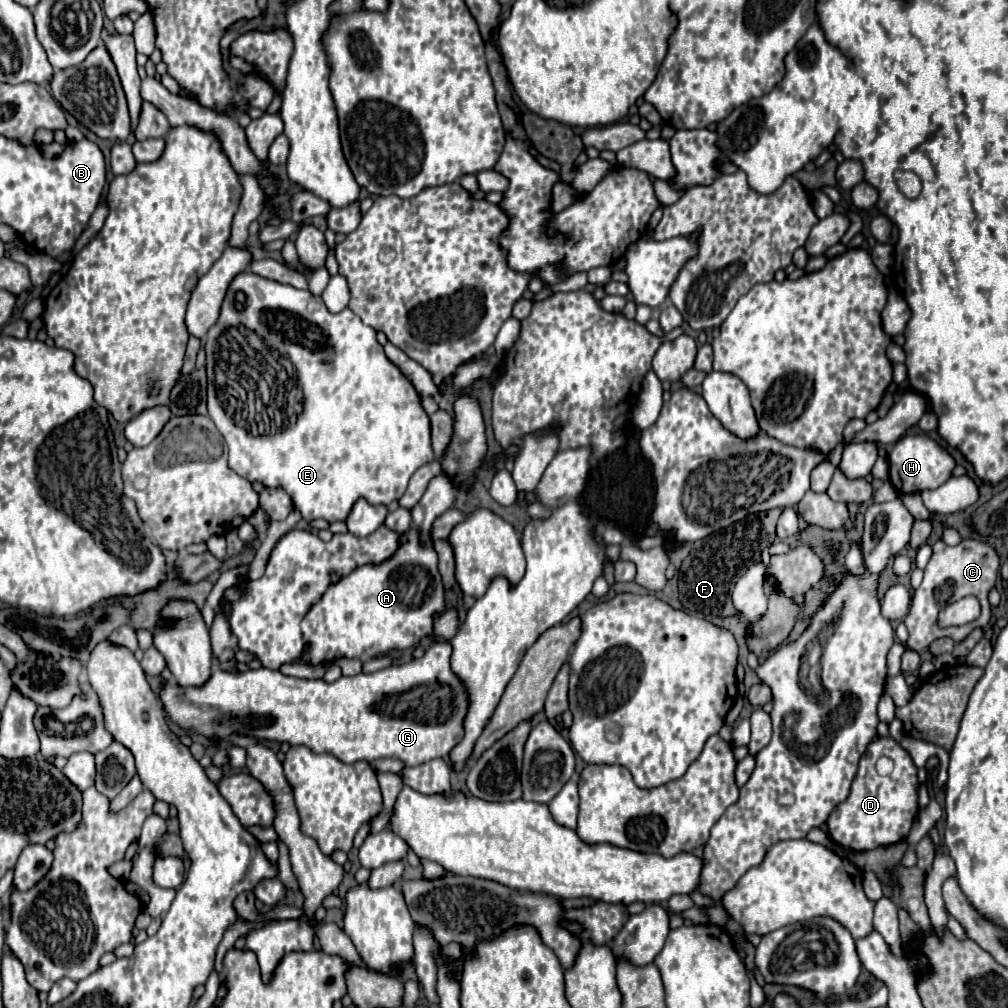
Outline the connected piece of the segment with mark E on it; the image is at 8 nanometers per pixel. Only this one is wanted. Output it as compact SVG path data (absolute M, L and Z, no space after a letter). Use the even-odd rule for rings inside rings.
M248 270L240 272L228 286L222 310L220 310L220 318L218 322L208 330L208 338L206 338L206 372L208 372L208 414L214 420L216 428L220 430L220 434L224 436L230 456L228 456L228 464L230 468L240 474L242 478L250 480L250 482L260 482L264 486L282 486L292 502L294 508L302 514L304 520L316 520L316 518L324 518L328 522L336 522L336 520L346 520L350 514L352 504L358 498L366 498L370 504L384 504L388 506L392 500L398 500L408 486L410 476L424 464L434 460L434 452L430 446L430 422L428 422L428 414L422 410L420 406L420 396L414 390L412 382L402 374L402 370L398 366L394 366L382 346L376 342L376 330L366 326L350 308L344 308L338 314L328 312L328 308L324 306L322 298L312 296L308 290L296 290L288 284L280 284L276 280L268 280L262 278L258 274L252 274ZM258 340L262 340L268 348L276 350L280 356L288 358L290 364L294 366L294 374L296 374L296 382L298 388L302 390L302 412L292 416L292 408L286 406L286 396L290 392L286 392L286 386L282 390L278 390L276 394L272 392L272 380L270 378L262 378L260 372L252 372L252 370L262 370L262 346L258 344Z

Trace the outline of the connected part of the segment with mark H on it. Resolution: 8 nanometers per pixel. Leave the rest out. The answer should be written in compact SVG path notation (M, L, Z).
M926 434L900 438L894 444L894 450L890 452L888 460L890 460L890 482L898 490L898 494L918 494L930 488L938 488L950 478L954 468L954 458Z

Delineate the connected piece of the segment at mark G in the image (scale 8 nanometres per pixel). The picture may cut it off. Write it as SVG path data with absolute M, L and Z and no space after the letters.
M436 642L422 658L412 658L406 664L394 664L372 674L342 676L328 684L324 680L302 680L286 676L278 670L258 668L246 672L228 672L214 668L212 676L202 686L184 688L176 682L164 682L158 698L164 712L190 736L226 742L230 736L254 736L258 740L288 742L290 746L308 746L314 752L332 752L346 764L358 760L374 762L378 758L398 758L406 766L418 766L434 758L444 758L464 738L464 716L468 712L468 690L450 668L452 644Z

